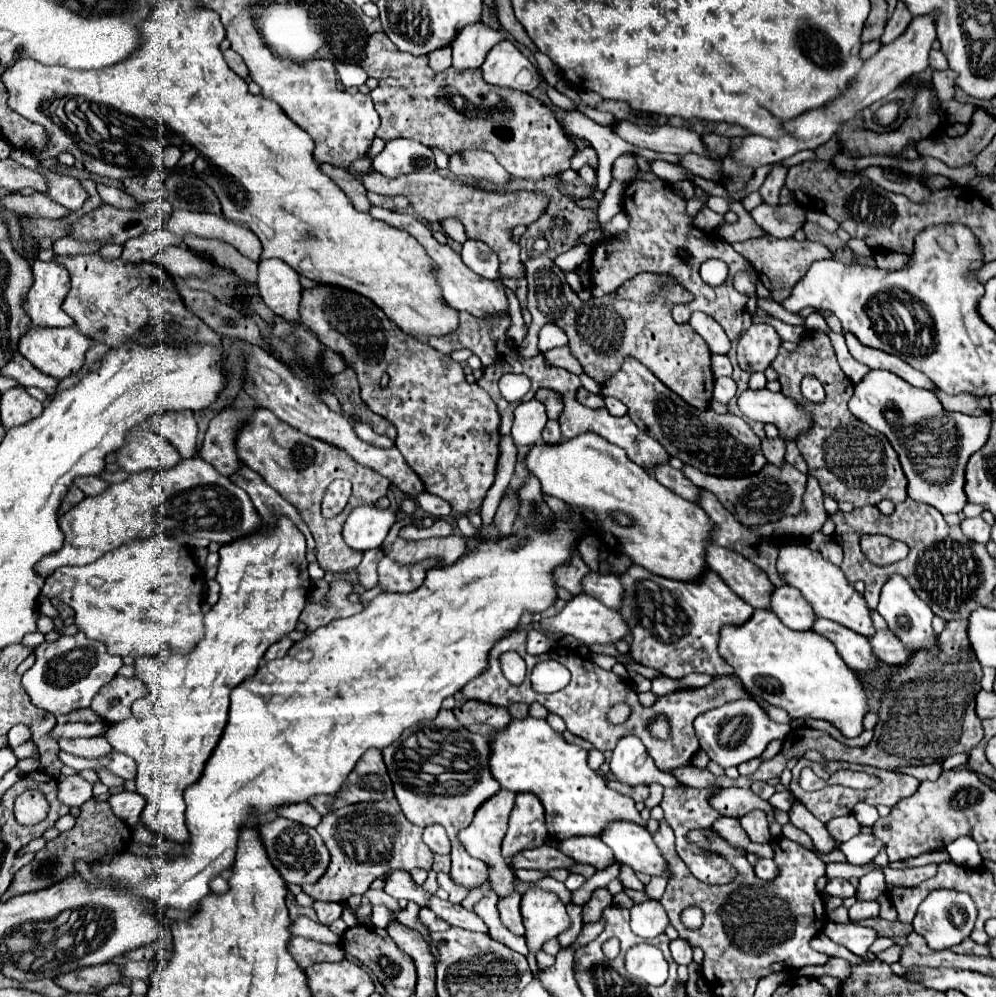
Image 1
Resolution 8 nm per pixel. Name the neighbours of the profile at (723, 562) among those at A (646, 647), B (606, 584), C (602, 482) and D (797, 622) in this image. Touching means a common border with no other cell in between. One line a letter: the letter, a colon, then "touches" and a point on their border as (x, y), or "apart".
A: touches (731, 589)
B: apart
C: touches (705, 555)
D: touches (770, 597)

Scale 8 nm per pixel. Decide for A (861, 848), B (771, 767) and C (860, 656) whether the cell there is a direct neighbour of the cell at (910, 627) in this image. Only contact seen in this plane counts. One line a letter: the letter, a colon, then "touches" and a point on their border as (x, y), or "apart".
A: apart
B: touches (929, 651)
C: apart

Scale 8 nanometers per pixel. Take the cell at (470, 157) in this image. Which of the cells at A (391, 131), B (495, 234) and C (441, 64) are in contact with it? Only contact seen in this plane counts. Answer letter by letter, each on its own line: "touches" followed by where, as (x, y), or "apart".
A: touches (486, 151)
B: touches (456, 177)
C: apart

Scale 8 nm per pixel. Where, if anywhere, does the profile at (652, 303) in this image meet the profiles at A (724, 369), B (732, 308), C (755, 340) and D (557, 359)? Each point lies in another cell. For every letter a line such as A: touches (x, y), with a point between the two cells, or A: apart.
A: touches (711, 368)
B: touches (652, 273)
C: apart
D: touches (576, 357)

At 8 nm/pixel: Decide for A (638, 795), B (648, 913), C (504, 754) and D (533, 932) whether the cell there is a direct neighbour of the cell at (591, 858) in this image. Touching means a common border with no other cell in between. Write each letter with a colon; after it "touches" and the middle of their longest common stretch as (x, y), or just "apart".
A: apart
B: apart
C: touches (579, 835)
D: apart

